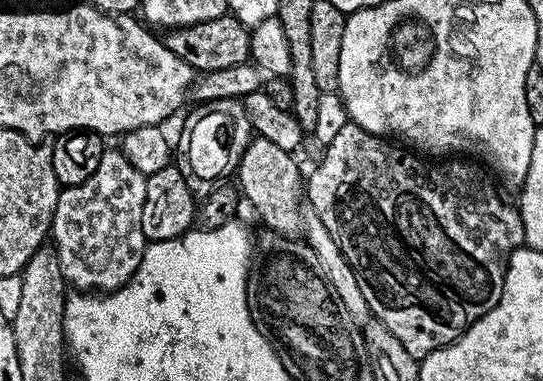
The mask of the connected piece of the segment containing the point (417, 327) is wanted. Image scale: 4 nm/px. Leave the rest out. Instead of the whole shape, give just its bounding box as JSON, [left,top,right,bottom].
[304,124,526,361]

